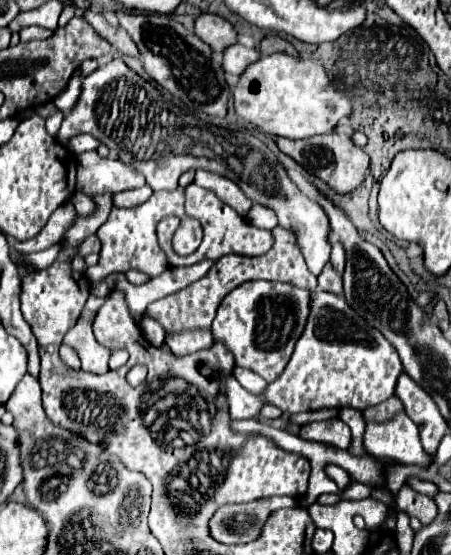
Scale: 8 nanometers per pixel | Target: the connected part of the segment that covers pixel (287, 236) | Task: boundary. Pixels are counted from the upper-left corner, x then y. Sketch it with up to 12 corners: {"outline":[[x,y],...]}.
{"outline":[[276,226],[254,258],[224,256],[208,274],[152,302],[146,314],[168,334],[210,330],[222,298],[246,280],[310,292],[316,276]]}

